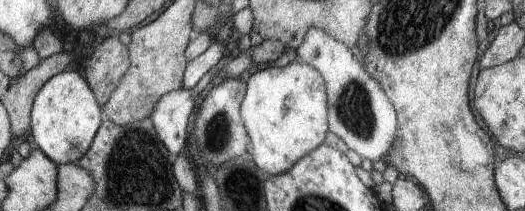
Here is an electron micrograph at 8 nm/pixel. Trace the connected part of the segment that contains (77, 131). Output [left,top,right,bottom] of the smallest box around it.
[29,69,101,166]

